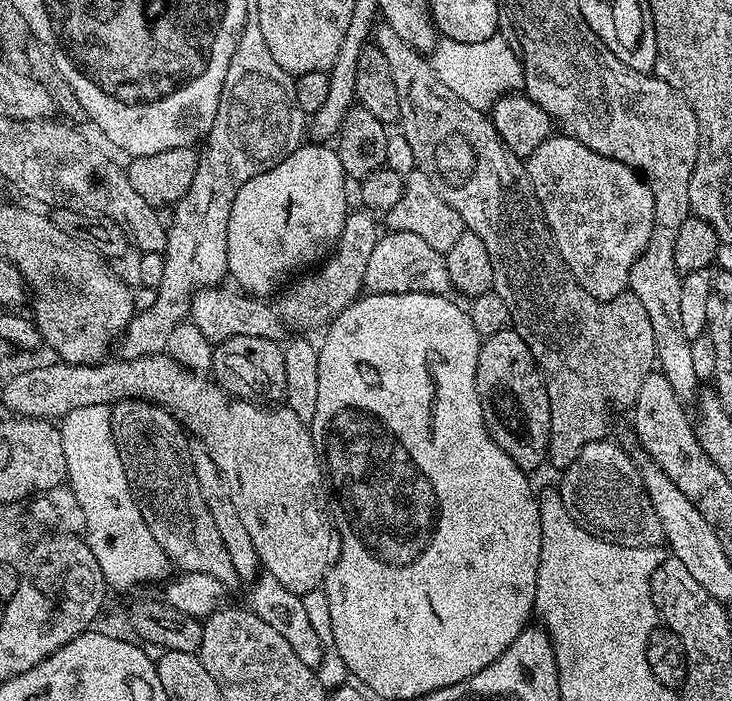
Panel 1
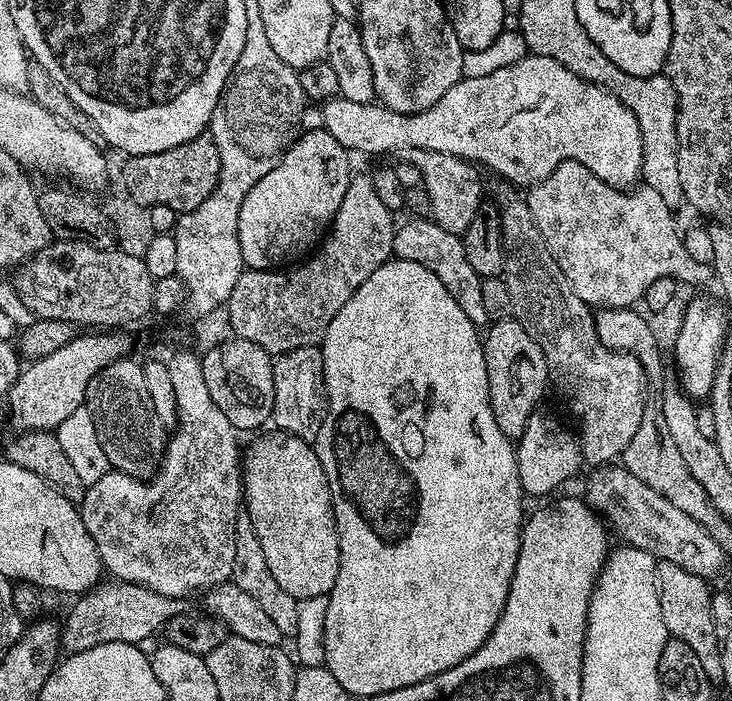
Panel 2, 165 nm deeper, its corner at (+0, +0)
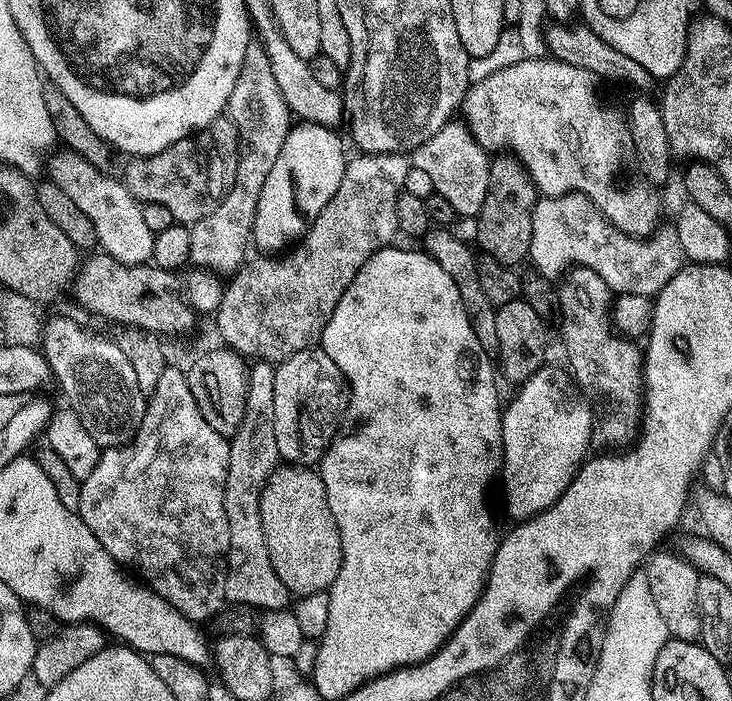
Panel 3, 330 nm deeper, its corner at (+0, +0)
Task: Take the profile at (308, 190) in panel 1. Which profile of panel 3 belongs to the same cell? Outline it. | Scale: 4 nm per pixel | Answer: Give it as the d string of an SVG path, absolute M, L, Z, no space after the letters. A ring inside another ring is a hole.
M300 122L289 127L286 142L282 142L278 159L262 185L252 227L253 241L256 246L265 248L265 253L276 254L295 244L312 220L322 214L322 206L334 198L334 190L338 190L342 182L346 163L344 144L338 133L336 128L321 124Z

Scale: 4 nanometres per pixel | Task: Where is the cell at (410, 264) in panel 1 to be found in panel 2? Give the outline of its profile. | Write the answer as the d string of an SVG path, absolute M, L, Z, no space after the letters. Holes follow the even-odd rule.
M408 218L404 225L397 227L392 233L392 256L406 262L418 262L430 270L430 274L438 274L438 282L450 290L454 302L466 310L466 318L477 326L489 323L485 305L482 303L483 279L470 266L470 258L466 258L464 241L457 233L442 230L431 218Z

